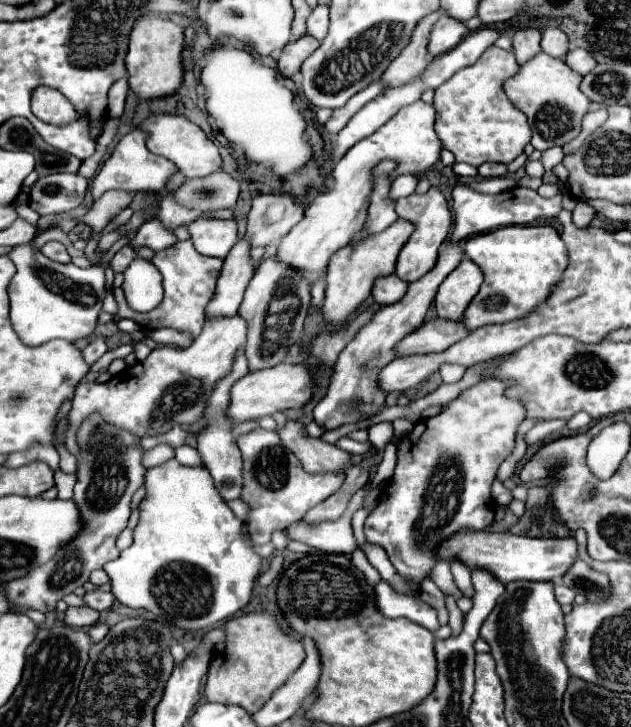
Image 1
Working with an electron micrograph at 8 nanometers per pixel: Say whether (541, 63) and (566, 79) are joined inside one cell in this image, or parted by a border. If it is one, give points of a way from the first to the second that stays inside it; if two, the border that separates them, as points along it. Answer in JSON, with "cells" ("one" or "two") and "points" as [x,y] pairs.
{"cells":"one","points":[[553,75]]}

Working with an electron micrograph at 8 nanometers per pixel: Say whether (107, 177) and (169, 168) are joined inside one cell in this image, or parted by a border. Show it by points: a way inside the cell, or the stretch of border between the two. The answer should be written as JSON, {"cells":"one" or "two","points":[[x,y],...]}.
{"cells":"one","points":[[108,173]]}

